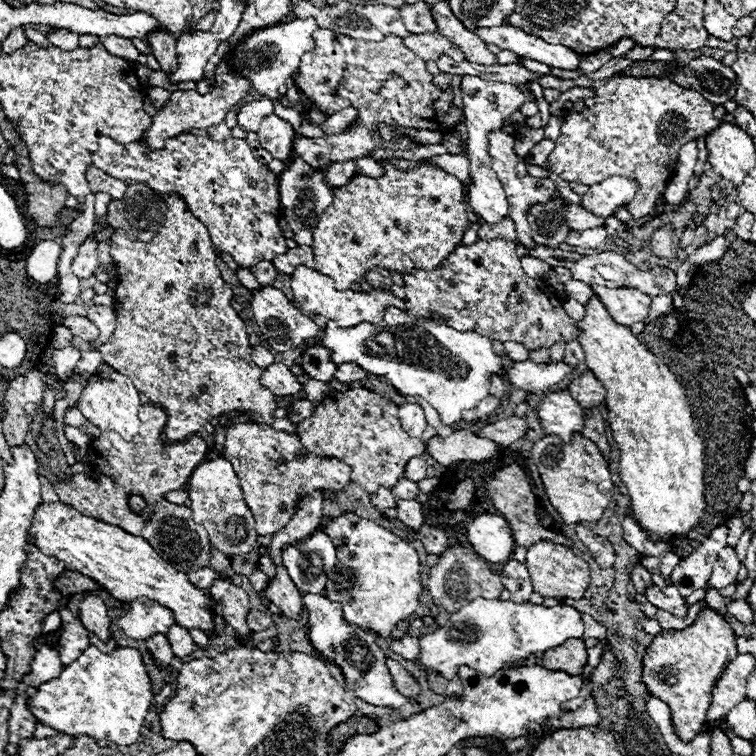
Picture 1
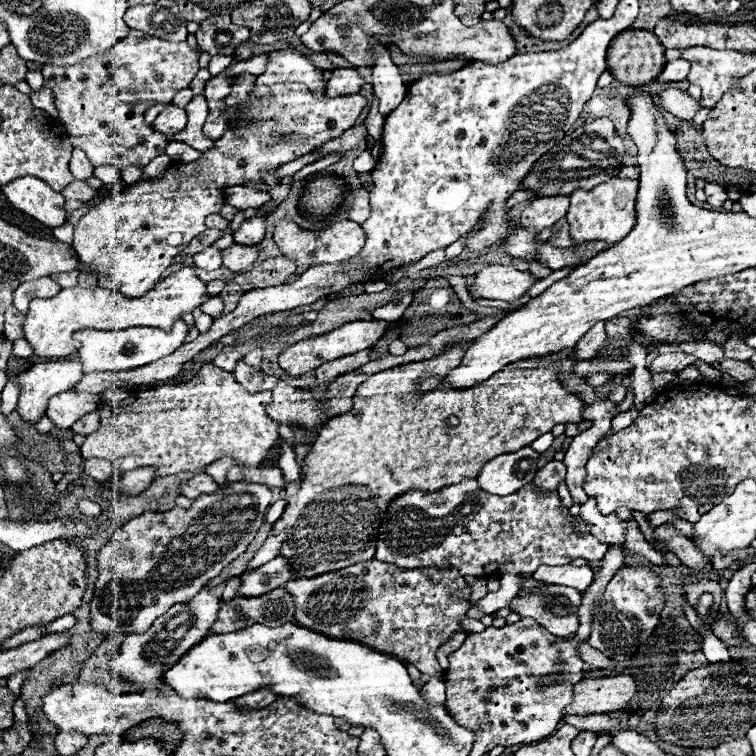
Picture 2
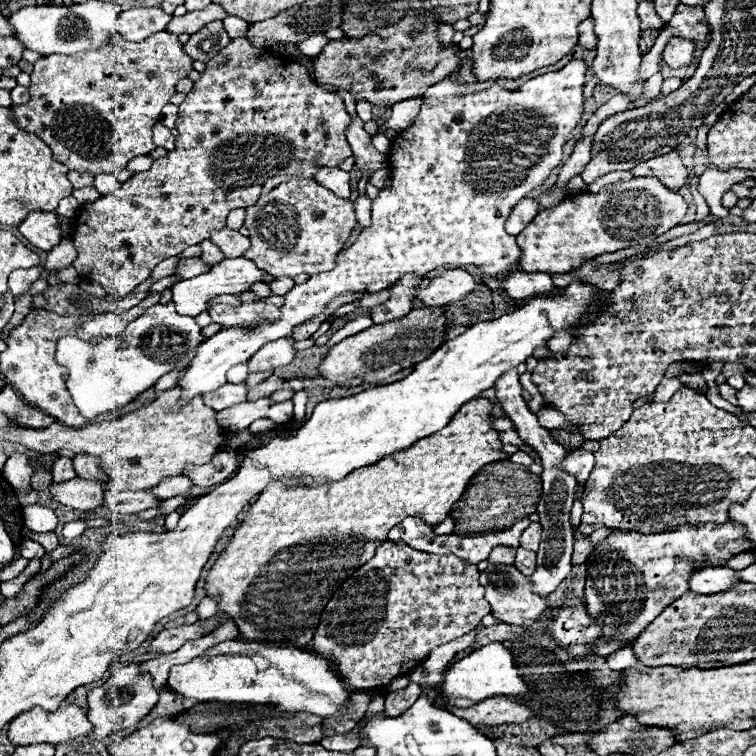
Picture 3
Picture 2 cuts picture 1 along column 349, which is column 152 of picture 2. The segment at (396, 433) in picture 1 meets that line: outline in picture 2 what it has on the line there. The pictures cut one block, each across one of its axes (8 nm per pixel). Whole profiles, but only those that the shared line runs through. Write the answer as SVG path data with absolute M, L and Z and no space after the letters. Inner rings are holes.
M206 364L202 366L192 380L188 382L182 382L182 384L164 384L164 386L158 386L154 390L144 390L144 392L134 392L130 394L126 400L118 402L116 406L108 406L108 404L100 404L100 428L96 432L92 432L80 452L84 458L106 458L106 460L112 460L122 472L128 472L128 470L136 470L136 468L142 468L142 466L156 466L156 476L170 476L170 474L178 474L178 472L184 472L184 470L198 470L202 466L208 466L210 462L218 460L218 458L224 458L224 456L230 456L234 458L238 464L244 464L244 466L260 466L264 462L264 458L270 454L270 450L280 444L280 436L278 436L278 422L274 422L268 414L266 414L266 408L268 408L270 400L264 400L260 396L260 392L248 392L244 390L232 372L224 372L220 368L216 368L214 364Z

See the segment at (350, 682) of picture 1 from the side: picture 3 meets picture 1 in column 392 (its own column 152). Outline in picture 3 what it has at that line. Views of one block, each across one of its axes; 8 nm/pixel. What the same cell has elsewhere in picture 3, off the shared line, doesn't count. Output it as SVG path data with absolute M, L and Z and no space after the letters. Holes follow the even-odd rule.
M130 664L126 668L116 670L100 688L92 688L88 692L88 710L86 716L94 724L92 732L88 734L92 740L104 740L112 732L136 726L158 702L158 690L152 686L150 676L140 676L140 664Z

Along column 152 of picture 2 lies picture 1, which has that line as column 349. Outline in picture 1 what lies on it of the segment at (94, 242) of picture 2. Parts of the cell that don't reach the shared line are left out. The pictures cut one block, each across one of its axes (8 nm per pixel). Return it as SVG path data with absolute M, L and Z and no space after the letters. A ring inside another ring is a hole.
M384 162L384 176L370 178L370 176L354 176L346 186L334 188L332 192L334 202L320 214L318 226L314 228L314 252L316 252L316 266L314 270L332 276L336 288L344 290L350 288L352 282L358 282L366 270L374 266L392 268L400 274L412 272L412 268L430 270L436 268L448 252L452 252L464 232L468 230L466 220L466 206L462 202L462 186L460 180L442 168L422 164L414 170L398 170L394 164Z

